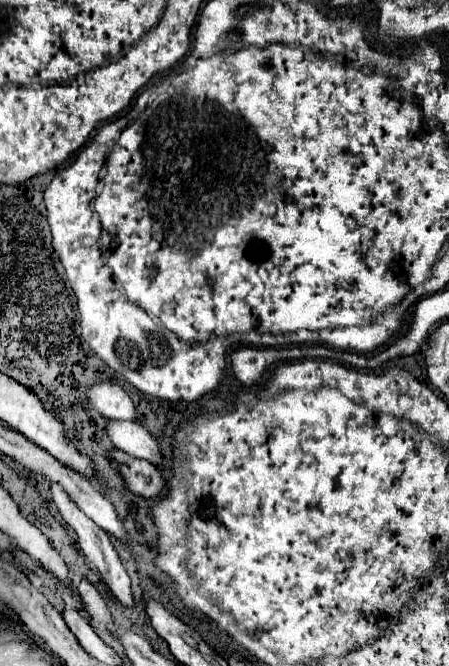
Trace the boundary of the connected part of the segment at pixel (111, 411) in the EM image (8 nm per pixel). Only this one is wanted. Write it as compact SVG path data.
M111 382L93 384L87 388L87 400L105 418L113 418L113 420L137 418L137 410L131 398L125 394L125 390L119 384L111 384Z

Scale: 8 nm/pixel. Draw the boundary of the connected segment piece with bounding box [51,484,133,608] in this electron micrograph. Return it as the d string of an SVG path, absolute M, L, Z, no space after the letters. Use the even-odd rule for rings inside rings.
M53 484L53 486L51 486L51 494L53 494L53 498L51 498L51 500L53 500L53 504L57 506L59 514L61 514L61 516L63 516L63 520L65 520L65 522L75 530L77 540L79 540L79 548L81 548L81 552L85 554L87 564L99 572L101 582L109 588L111 596L113 596L119 604L123 604L123 606L127 606L127 608L133 608L131 582L129 582L129 576L127 576L127 572L125 572L125 568L123 568L123 564L121 564L121 560L119 560L119 554L117 554L115 546L113 546L113 544L111 544L111 540L109 540L109 534L107 534L105 530L99 530L99 526L97 526L95 522L91 522L85 514L81 514L81 510L79 510L71 500L69 500L69 496L63 492L63 488L61 488L61 486Z

